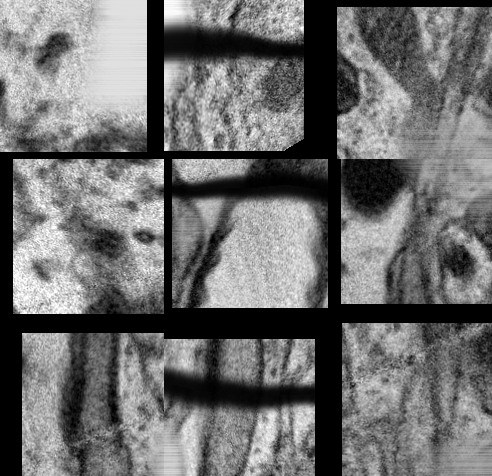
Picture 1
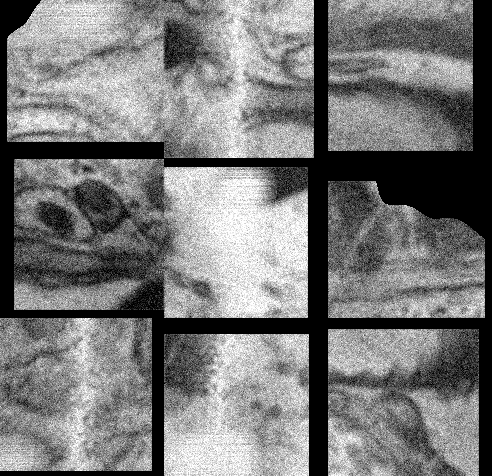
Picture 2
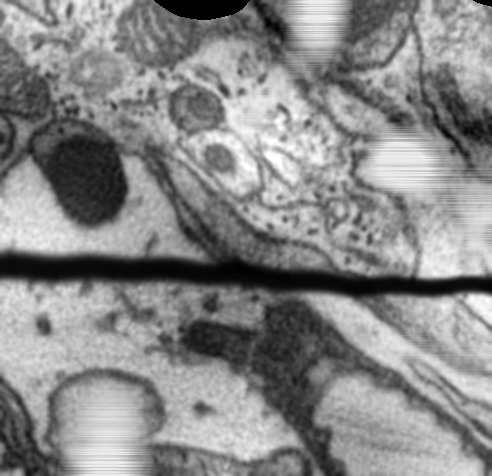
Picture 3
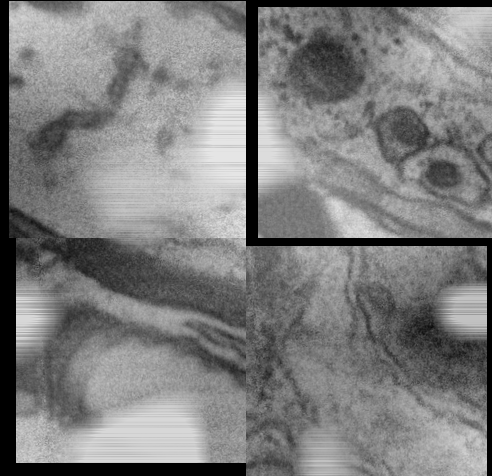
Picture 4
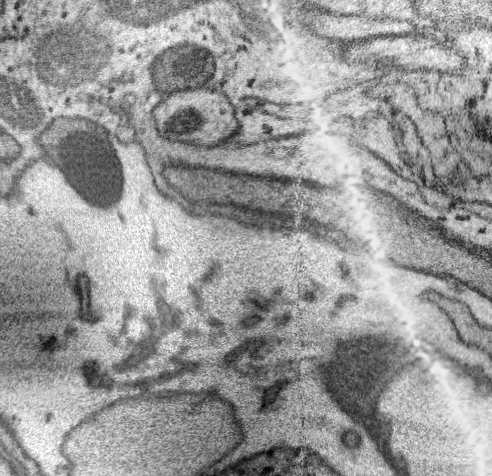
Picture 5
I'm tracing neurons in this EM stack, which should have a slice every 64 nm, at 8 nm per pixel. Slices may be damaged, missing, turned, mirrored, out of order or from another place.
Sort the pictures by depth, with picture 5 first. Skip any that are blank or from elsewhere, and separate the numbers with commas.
5, 1, 3, 2, 4

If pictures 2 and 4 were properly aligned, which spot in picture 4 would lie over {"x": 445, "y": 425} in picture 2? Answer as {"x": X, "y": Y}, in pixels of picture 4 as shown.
{"x": 57, "y": 453}

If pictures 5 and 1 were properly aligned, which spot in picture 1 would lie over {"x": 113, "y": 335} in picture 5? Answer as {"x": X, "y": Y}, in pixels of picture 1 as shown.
{"x": 33, "y": 97}

